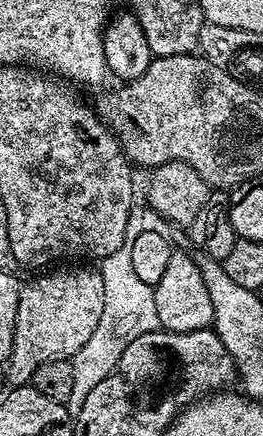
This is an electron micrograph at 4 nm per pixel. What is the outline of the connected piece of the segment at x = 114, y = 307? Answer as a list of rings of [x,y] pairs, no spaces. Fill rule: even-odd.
[[[124,243],[113,255],[102,258],[101,272],[105,283],[105,308],[101,311],[101,319],[93,331],[89,343],[77,351],[71,361],[73,367],[73,391],[70,404],[78,407],[83,404],[83,394],[93,391],[101,379],[105,379],[117,367],[125,347],[133,343],[133,339],[141,339],[141,335],[156,332],[160,328],[157,319],[157,303],[155,287],[145,283],[133,271],[133,255],[130,244]]]

